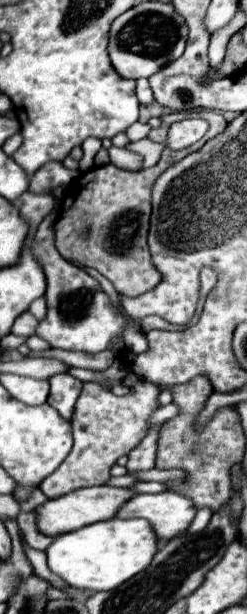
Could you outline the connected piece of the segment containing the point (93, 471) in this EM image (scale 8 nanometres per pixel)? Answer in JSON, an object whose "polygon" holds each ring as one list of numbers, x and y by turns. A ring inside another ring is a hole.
{"polygon":[[139,380,129,390,131,392,125,396,115,396,93,382,83,384,83,392,77,400,75,414,71,420,73,438,75,438,73,450,69,452,65,462,41,482,43,494,47,498,55,498,55,496,61,496,61,494,85,488,85,486,105,484,105,480,109,478,109,470,117,462,117,458,129,454,145,438,147,418,157,408,159,390,155,384,147,380]]}

